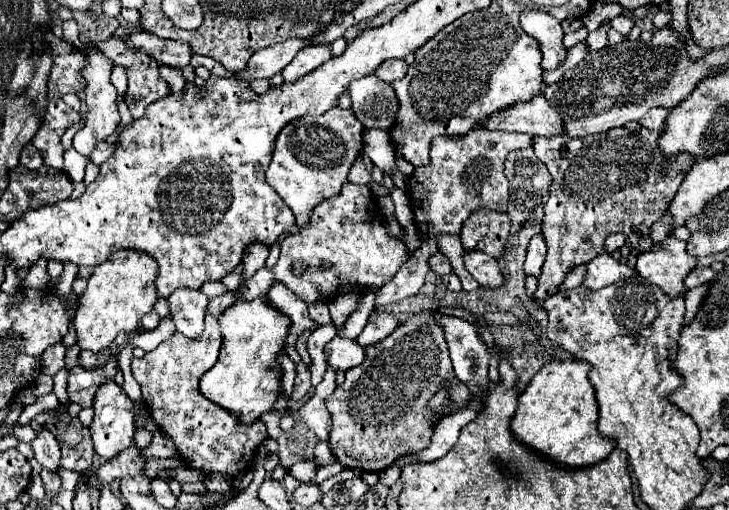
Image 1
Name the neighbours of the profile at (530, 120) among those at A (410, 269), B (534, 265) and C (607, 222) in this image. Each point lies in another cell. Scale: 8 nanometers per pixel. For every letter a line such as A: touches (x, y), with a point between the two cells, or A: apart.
A: touches (507, 131)
B: apart
C: touches (548, 136)

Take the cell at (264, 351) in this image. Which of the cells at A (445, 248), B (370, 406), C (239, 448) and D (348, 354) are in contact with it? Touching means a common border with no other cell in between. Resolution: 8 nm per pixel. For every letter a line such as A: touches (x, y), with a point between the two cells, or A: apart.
A: apart
B: apart
C: touches (212, 366)
D: apart

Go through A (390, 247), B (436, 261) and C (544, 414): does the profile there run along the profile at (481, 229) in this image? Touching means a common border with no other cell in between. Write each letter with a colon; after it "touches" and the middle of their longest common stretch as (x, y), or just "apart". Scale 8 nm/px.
A: apart
B: apart
C: apart

